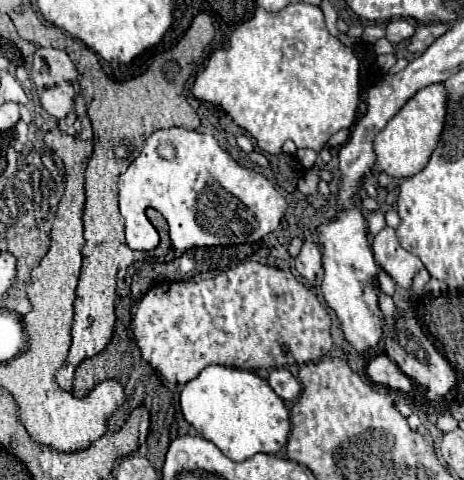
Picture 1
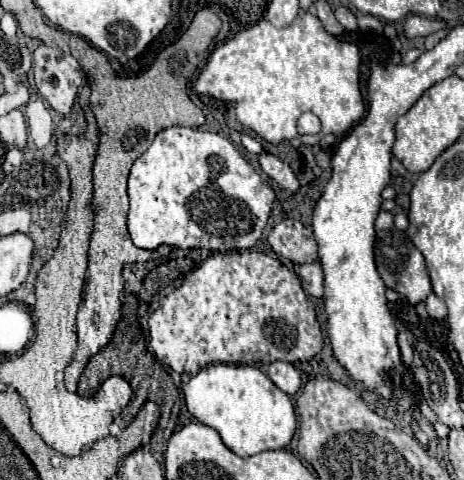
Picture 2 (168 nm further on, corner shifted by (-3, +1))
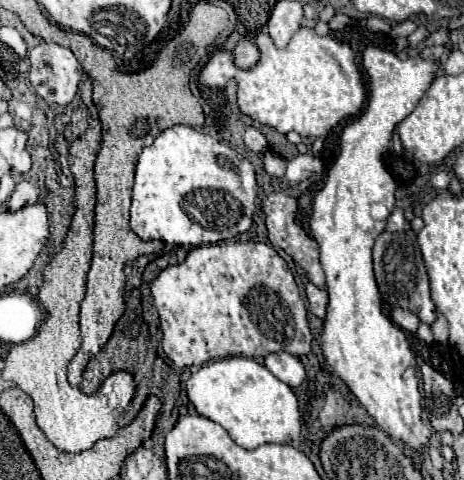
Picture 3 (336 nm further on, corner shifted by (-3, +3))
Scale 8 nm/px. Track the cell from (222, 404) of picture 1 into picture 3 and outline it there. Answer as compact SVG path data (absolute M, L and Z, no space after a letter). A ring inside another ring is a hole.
M233 356L203 364L187 380L187 398L201 416L221 424L231 440L245 450L269 442L291 444L301 434L301 414L293 390L253 358Z

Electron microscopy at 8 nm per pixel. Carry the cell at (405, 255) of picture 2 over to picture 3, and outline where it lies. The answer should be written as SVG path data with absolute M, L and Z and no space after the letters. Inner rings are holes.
M413 230L403 232L383 232L373 246L373 264L375 264L375 278L383 300L391 306L399 304L401 308L413 310L421 322L431 324L435 320L435 304L429 296L429 278L425 272L425 264L421 258L421 250L417 244L417 234Z

